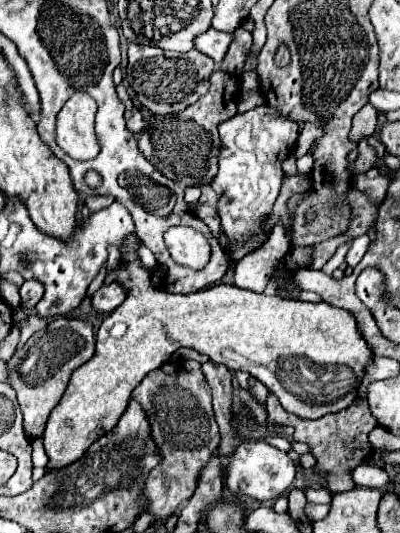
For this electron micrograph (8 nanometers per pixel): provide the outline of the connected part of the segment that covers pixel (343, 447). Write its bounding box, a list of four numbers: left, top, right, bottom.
[266,393,378,493]

